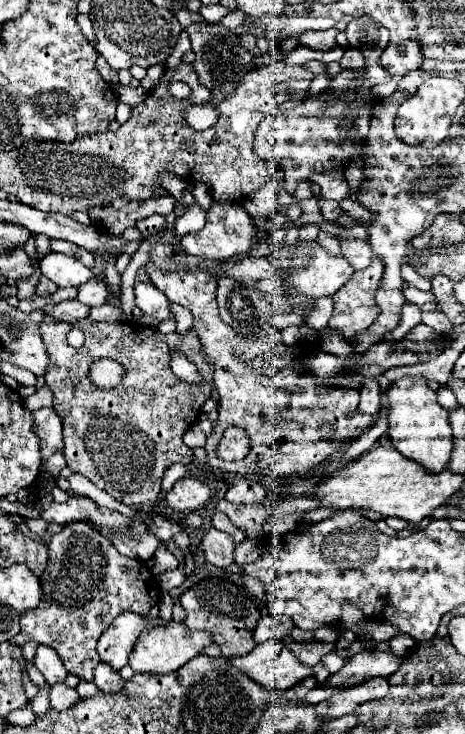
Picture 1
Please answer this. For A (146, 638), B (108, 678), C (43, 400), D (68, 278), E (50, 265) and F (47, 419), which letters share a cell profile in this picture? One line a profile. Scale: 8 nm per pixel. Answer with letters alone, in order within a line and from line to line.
A
B
C
D E
F

